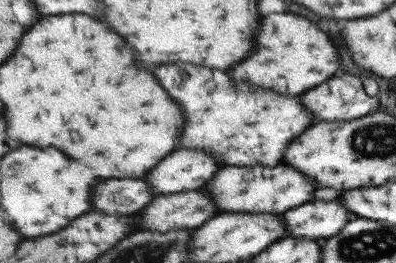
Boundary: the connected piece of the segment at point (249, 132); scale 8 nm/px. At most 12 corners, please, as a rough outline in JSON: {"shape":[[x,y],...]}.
{"shape":[[159,66],[179,148],[274,167],[316,122],[301,95]]}

